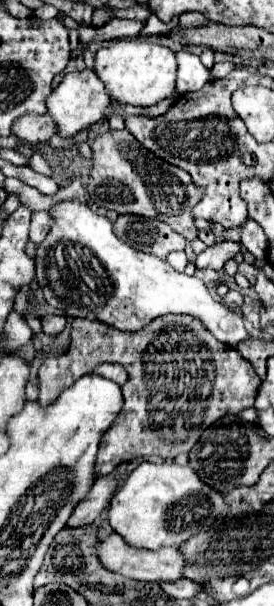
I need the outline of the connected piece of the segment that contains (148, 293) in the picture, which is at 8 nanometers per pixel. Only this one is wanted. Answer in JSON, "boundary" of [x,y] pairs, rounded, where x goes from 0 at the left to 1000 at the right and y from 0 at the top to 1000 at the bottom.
{"boundary":[[[277,330],[212,333],[182,343],[182,350],[197,350],[197,373],[131,416],[131,462],[182,505],[226,512],[241,521],[372,528],[431,545],[511,545],[599,518],[686,518],[723,525],[781,551],[781,558],[825,571],[861,574],[876,564],[912,558],[891,538],[891,521],[818,505],[803,492],[766,485],[759,472],[730,459],[635,446],[606,429],[577,422],[482,413],[416,386],[409,366],[380,353],[336,350],[328,340]]]}

